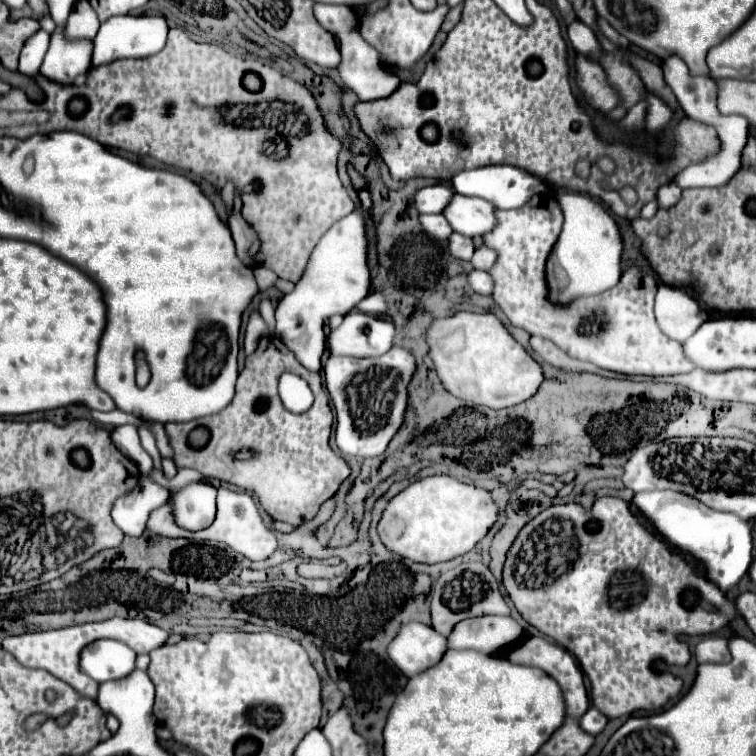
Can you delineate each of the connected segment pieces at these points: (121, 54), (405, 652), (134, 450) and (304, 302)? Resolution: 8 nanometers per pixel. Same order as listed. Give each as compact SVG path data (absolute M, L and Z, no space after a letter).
M139 15L139 17L113 17L101 23L97 37L93 39L95 49L93 49L93 65L103 65L109 61L117 61L117 59L125 59L125 57L151 57L155 53L159 53L165 47L165 39L167 39L167 23L163 17L147 17L147 15Z
M407 623L401 627L393 643L389 643L389 659L405 677L413 677L443 657L447 639L425 623Z
M133 425L115 427L115 429L111 431L111 441L113 441L113 445L115 445L125 457L129 457L131 461L135 461L135 465L139 467L141 473L147 473L147 471L153 469L151 457L149 457L149 455L145 453L145 449L141 447L137 429L135 429Z
M349 213L319 239L299 283L279 301L285 303L285 307L276 307L274 336L281 339L309 371L321 371L321 357L325 351L325 319L349 313L367 293L369 269L365 221L361 213Z

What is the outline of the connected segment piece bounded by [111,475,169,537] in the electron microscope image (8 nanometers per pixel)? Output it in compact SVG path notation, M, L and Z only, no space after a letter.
M141 475L139 485L133 491L115 499L111 517L125 535L139 537L145 531L145 521L149 513L165 505L167 499L169 499L169 491L165 487L155 483L149 475Z

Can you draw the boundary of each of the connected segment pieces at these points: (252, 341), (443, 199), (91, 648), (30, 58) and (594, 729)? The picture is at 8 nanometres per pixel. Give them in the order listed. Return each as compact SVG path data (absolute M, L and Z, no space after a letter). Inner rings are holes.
M255 311L255 313L251 313L249 323L247 323L247 331L245 331L245 343L243 343L243 347L245 347L247 355L251 355L255 351L255 347L257 347L257 343L259 343L259 339L263 335L267 335L267 325L261 319L261 315Z
M445 185L423 187L415 193L415 207L419 213L441 213L447 207L451 195L453 191Z
M99 639L81 651L79 667L97 683L121 679L135 669L135 653L121 641Z
M39 29L31 39L25 41L21 57L19 57L19 73L23 75L37 75L43 63L43 57L49 47L49 33Z
M589 707L587 713L581 717L581 727L591 735L599 735L605 729L605 725L607 725L607 717L595 707Z

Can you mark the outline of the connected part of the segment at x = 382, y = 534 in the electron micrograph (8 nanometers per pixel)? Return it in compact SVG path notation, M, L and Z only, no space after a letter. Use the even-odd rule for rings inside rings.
M431 475L413 481L389 501L377 523L377 535L389 551L395 551L403 559L439 563L471 551L475 543L485 537L495 519L497 507L489 491L461 483L449 475Z

